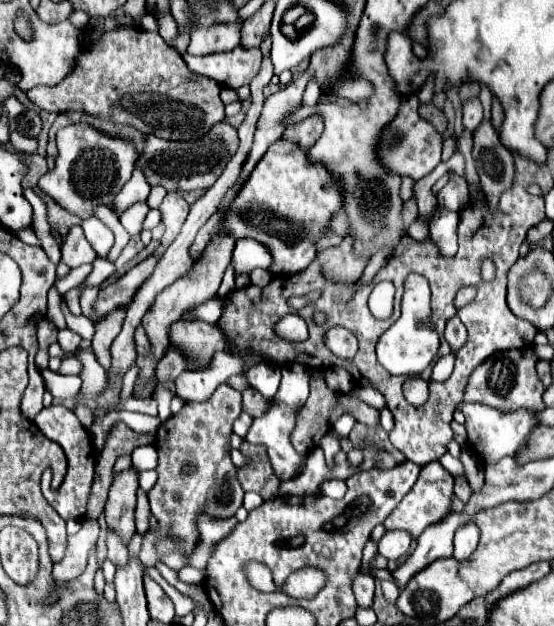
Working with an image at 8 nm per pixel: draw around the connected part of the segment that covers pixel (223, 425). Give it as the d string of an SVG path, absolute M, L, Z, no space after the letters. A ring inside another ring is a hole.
M223 383L205 403L185 403L185 407L177 415L159 425L155 435L155 445L159 451L159 479L147 493L153 517L157 519L157 527L155 531L147 531L143 535L143 545L139 551L139 559L147 567L157 565L157 561L173 567L175 571L187 567L189 555L199 541L197 517L207 515L213 519L229 519L243 505L243 489L237 481L237 467L233 465L229 455L229 437L233 433L233 421L239 417L239 413L241 391ZM185 467L191 467L191 471L185 473ZM163 537L175 537L179 549L171 555L161 557L157 555L155 541Z

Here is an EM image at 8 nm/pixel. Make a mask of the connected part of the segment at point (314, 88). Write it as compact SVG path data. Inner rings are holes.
M311 77L311 79L309 79L309 83L307 83L307 89L305 89L305 95L303 95L305 105L313 105L313 103L319 99L319 93L321 93L319 83L317 83L317 79L315 79L315 77Z

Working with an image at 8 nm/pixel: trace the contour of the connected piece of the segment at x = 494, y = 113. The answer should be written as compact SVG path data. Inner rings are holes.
M493 97L493 103L491 103L491 123L493 123L495 131L499 133L501 131L501 123L503 123L503 107L501 107L497 97Z

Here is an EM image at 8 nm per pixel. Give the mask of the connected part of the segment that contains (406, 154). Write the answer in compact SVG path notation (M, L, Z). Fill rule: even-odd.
M409 95L401 101L399 113L395 115L395 119L391 123L385 125L383 133L379 135L379 143L377 143L377 151L375 151L377 161L389 173L399 175L399 177L409 175L413 181L423 179L441 163L441 135L429 121L419 117L417 107L419 107L417 95Z

